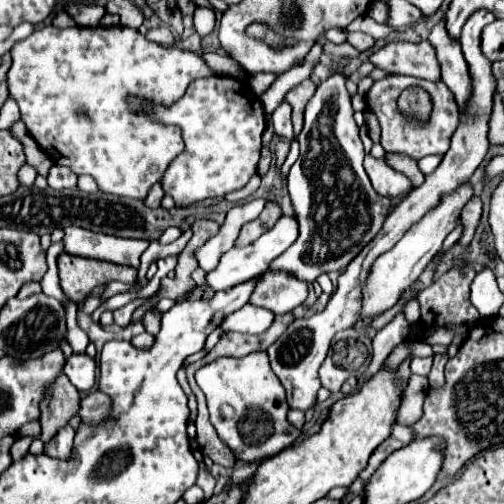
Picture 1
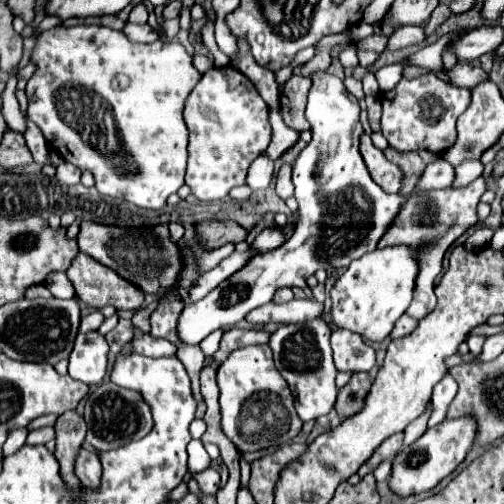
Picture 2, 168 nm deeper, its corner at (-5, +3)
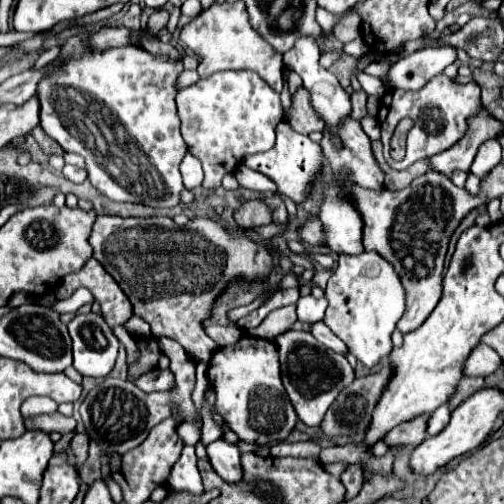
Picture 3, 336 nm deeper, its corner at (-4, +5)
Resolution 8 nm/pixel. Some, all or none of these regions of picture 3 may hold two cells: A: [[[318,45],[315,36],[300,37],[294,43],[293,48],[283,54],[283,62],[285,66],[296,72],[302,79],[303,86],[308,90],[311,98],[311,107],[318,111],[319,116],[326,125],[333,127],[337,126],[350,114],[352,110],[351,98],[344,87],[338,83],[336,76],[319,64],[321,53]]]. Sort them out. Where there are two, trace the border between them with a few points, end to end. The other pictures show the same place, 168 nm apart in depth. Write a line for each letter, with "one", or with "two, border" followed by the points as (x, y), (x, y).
A: one

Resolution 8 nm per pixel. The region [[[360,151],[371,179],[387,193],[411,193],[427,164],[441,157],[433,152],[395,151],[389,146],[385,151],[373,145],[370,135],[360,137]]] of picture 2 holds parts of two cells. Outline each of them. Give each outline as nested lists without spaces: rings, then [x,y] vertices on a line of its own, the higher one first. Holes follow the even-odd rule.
[[[361,135],[360,151],[371,179],[387,193],[400,193],[403,187],[403,170],[394,162],[390,162],[384,151],[373,145],[370,135]]]
[[[392,146],[387,147],[384,154],[390,162],[394,162],[403,170],[403,187],[400,191],[400,194],[403,195],[413,191],[417,179],[419,179],[420,174],[423,173],[427,164],[430,164],[435,159],[441,157],[440,155],[433,154],[433,152],[423,152],[423,150],[421,150],[421,152],[401,153],[395,151]]]

